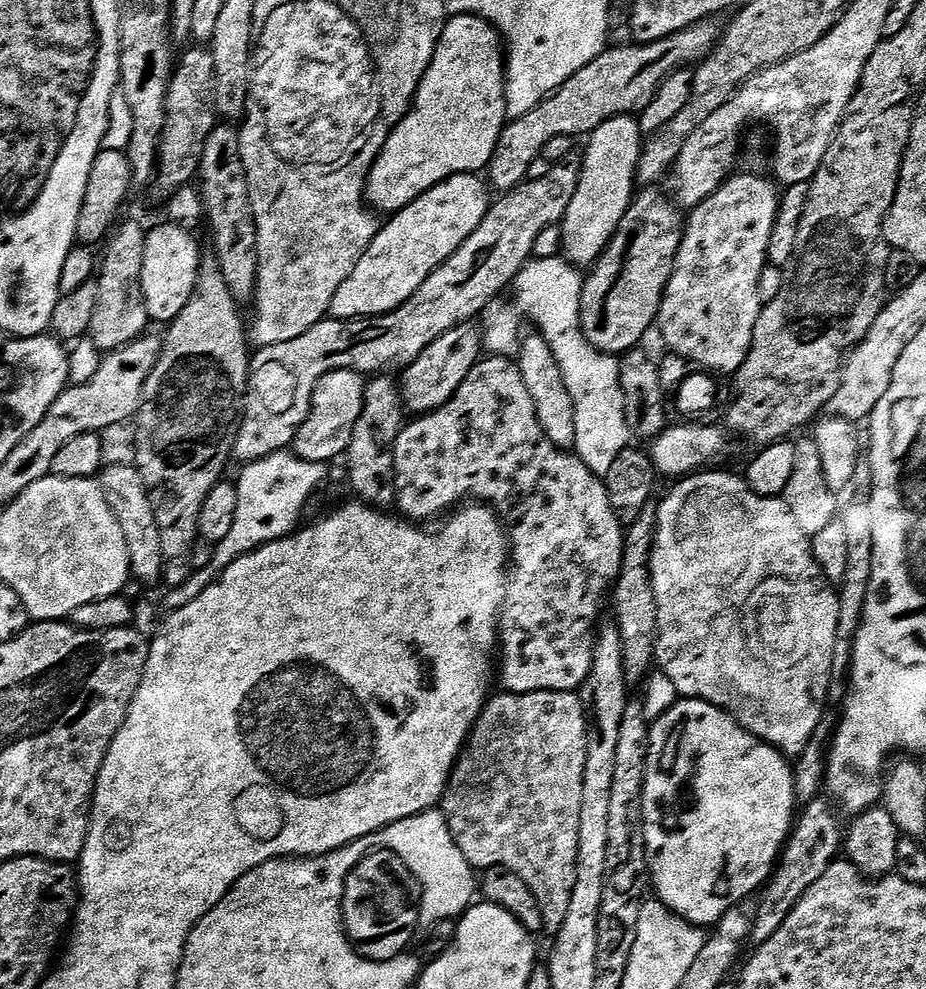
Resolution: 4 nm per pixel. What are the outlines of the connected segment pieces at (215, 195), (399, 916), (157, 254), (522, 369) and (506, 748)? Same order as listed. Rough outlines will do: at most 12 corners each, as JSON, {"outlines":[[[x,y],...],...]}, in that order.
{"outlines":[[[217,123],[198,173],[216,257],[244,306],[258,234],[240,132]],[[390,850],[344,887],[344,931],[395,960],[421,923],[420,888]],[[167,222],[147,233],[142,294],[171,322],[194,294],[202,249]],[[525,335],[516,368],[546,438],[575,449],[574,398],[546,338]],[[501,691],[452,767],[462,858],[566,919],[588,714]]]}

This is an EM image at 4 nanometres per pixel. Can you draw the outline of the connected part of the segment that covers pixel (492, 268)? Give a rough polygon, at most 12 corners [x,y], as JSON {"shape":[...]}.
{"shape":[[581,161],[503,193],[402,306],[251,357],[232,447],[283,452],[334,370],[388,374],[473,323],[564,220]]}

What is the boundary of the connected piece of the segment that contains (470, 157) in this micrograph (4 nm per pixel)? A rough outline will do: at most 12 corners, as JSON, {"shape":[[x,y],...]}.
{"shape":[[452,16],[364,198],[395,214],[483,173],[508,115],[506,48]]}

